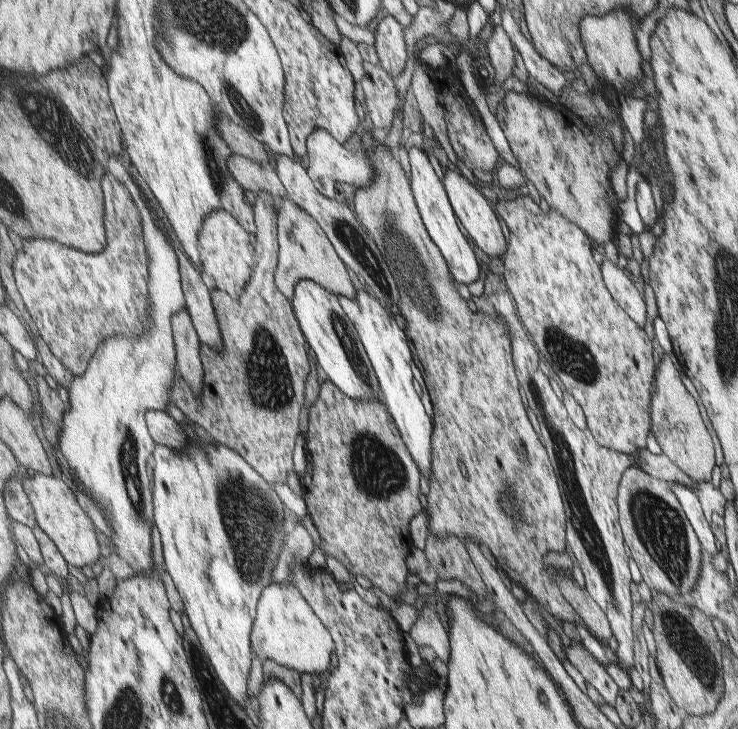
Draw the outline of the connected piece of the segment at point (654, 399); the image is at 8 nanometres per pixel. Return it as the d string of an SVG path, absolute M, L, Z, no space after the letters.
M662 354L655 366L655 392L651 394L651 434L655 437L661 452L689 480L710 482L715 466L713 442L699 414L695 400L689 395L681 382L680 369L674 359Z

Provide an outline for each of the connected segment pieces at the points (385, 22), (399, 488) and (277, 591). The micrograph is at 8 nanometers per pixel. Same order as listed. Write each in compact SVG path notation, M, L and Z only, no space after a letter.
M383 16L374 31L373 47L378 63L391 80L402 72L405 66L405 42L403 28L393 16Z
M329 380L320 384L319 390L305 423L305 453L309 467L303 477L299 477L307 513L319 534L319 550L341 562L353 576L367 579L391 600L392 610L397 610L407 598L407 576L412 574L407 569L407 554L415 547L411 540L411 520L424 510L427 512L427 504L423 509L423 494L419 492L423 474L407 452L383 402L373 397L352 399Z
M271 583L259 594L255 622L251 627L251 650L260 662L271 660L277 666L317 677L331 669L329 656L334 652L334 642L323 623L309 608L301 592L292 583Z

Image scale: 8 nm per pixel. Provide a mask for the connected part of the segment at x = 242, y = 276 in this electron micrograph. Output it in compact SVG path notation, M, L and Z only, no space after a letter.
M225 210L211 212L205 218L203 228L199 232L199 250L201 250L206 274L213 278L217 288L227 292L235 300L243 296L243 288L251 278L251 268L254 263L253 246L249 243L247 234L243 226L235 220L235 216L231 216Z

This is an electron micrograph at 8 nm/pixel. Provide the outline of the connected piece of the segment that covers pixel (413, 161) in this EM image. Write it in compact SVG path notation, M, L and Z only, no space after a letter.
M411 147L408 152L410 164L410 182L411 188L414 190L415 204L418 204L419 212L422 213L423 224L426 231L430 233L431 240L438 245L439 252L442 253L443 260L446 261L447 268L454 277L455 282L462 282L467 285L473 282L479 276L479 266L475 262L475 256L465 240L465 236L461 234L455 216L453 216L453 209L451 208L448 198L445 198L443 186L439 182L439 178L435 176L429 160L425 158L425 154L419 148Z

